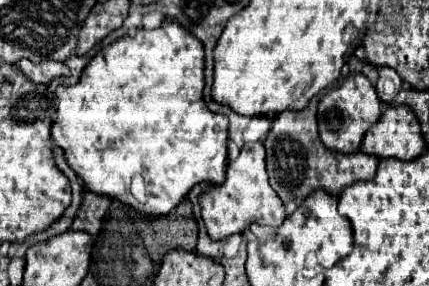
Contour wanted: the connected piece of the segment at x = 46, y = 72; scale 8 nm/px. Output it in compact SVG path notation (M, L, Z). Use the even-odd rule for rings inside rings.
M22 59L18 63L18 67L34 83L50 83L54 77L68 75L70 73L68 65L62 63L62 61L40 61L40 63L32 63L30 59Z

